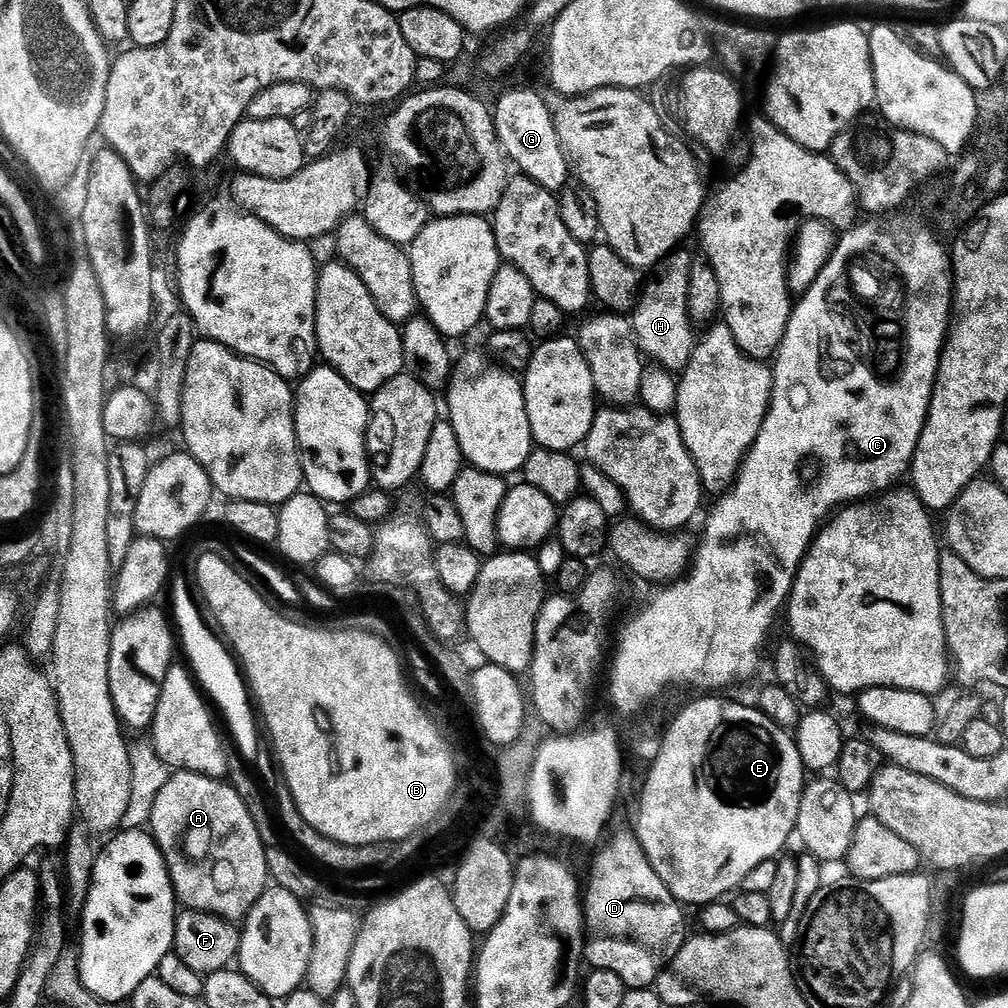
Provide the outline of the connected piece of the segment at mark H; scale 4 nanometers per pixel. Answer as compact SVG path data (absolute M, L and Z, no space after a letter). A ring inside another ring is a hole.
M684 251L671 252L651 269L649 276L652 277L649 280L647 277L643 281L640 298L630 313L632 329L641 353L653 365L673 374L684 371L684 367L690 362L692 351L696 349L698 339L697 333L692 333L694 321L687 308L689 273L690 266L694 263L694 256Z

